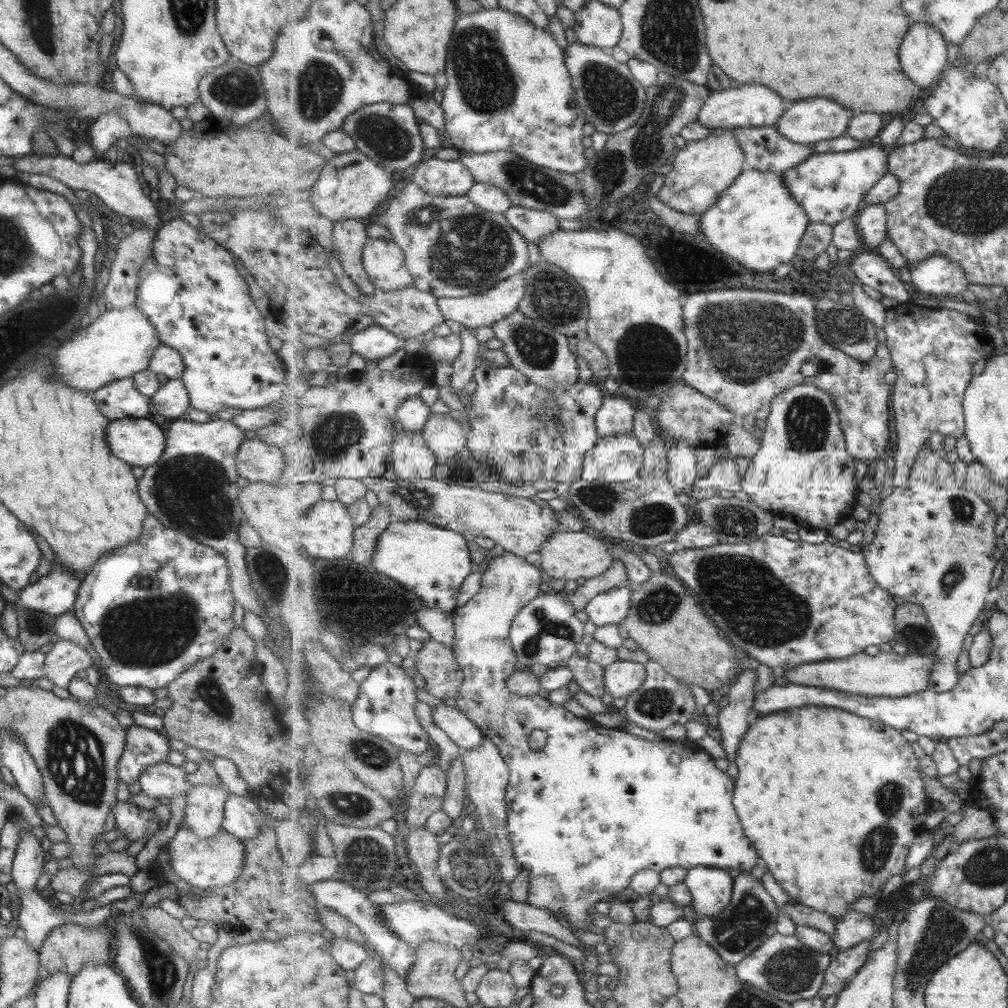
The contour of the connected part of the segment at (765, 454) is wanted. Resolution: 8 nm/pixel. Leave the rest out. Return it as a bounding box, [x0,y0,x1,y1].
[742,384,860,533]

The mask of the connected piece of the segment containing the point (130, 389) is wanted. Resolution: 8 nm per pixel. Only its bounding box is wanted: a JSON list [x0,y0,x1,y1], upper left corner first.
[92,377,151,421]

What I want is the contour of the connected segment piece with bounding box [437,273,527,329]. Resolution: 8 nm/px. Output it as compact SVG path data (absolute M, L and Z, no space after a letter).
M521 273L511 276L508 280L501 280L501 282L492 289L487 289L482 293L476 293L475 295L461 298L438 298L437 304L439 304L438 308L443 312L445 320L456 321L457 323L472 329L475 329L478 326L492 327L496 322L505 320L509 314L517 312L521 302L525 299L526 290L527 282L525 282L525 276Z

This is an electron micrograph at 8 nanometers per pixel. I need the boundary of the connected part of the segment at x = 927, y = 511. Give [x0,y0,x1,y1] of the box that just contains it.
[862,445,997,692]

